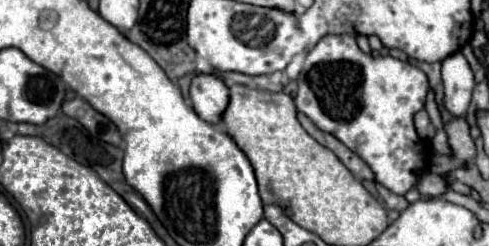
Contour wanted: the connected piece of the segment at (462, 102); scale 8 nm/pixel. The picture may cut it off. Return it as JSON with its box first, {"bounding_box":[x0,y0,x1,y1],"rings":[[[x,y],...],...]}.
{"bounding_box":[443,52,473,116],"rings":[[[461,52],[451,54],[449,58],[443,60],[443,86],[445,86],[445,108],[453,116],[465,116],[469,102],[471,102],[471,92],[473,92],[473,70],[465,56]]]}

